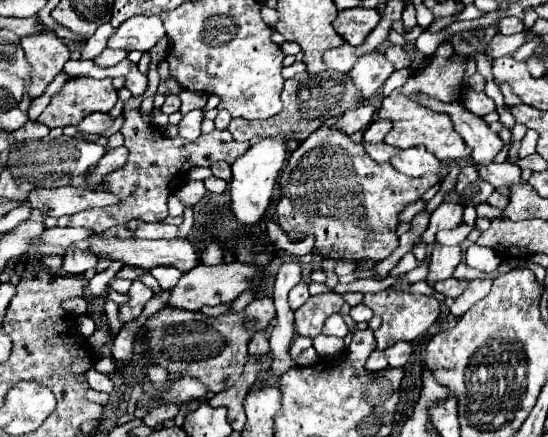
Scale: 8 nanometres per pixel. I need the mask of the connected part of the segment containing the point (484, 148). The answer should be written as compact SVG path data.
M420 94L418 98L430 110L446 112L452 118L452 122L456 122L456 132L460 132L466 146L472 150L472 160L476 166L492 164L494 158L504 148L504 142L500 140L500 136L494 134L480 116L474 116L462 104L458 104L458 102L444 104L434 98L424 98L424 94Z

